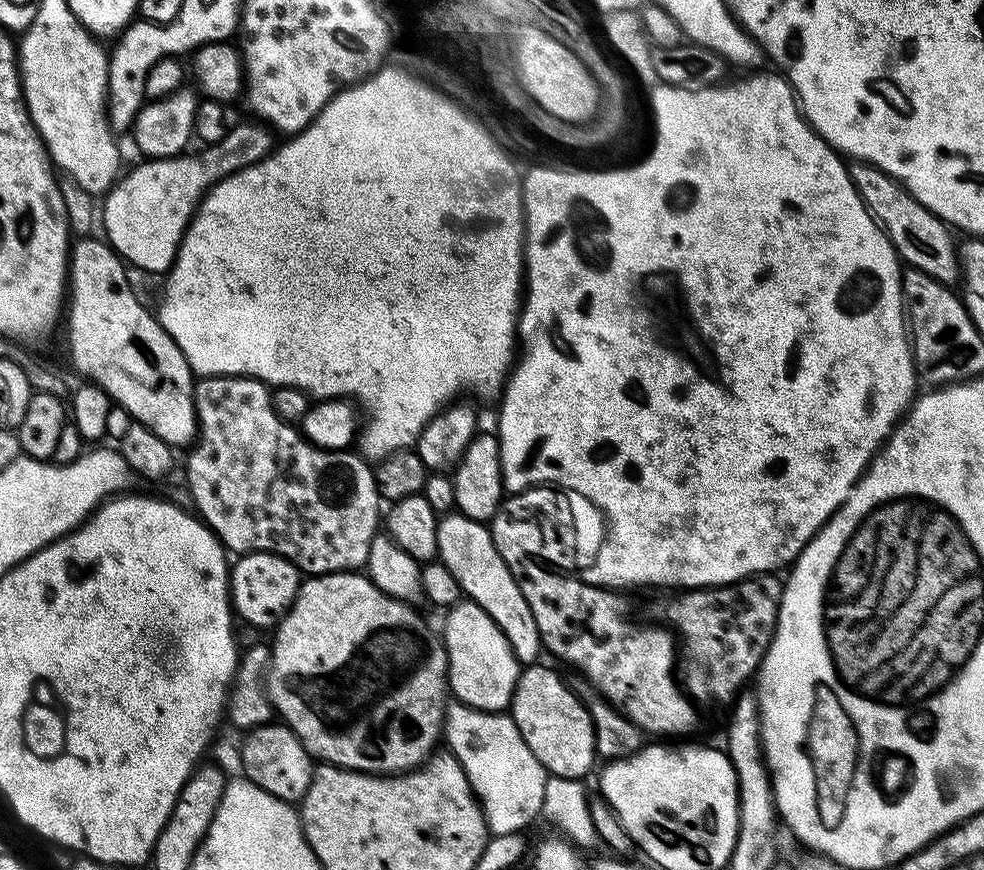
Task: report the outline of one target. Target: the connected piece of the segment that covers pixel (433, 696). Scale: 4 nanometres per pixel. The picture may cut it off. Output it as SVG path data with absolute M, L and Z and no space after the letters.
M359 571L354 572L331 572L325 576L308 576L307 579L301 583L300 593L296 595L296 603L292 605L292 609L285 614L284 619L280 621L278 627L275 629L276 641L271 641L270 651L272 653L271 662L269 664L267 684L268 693L270 694L272 707L277 712L277 715L287 724L289 728L295 733L301 742L304 744L304 749L308 751L317 761L325 764L334 764L337 768L347 768L353 772L367 772L369 774L391 774L391 773L405 773L409 770L415 770L425 763L437 751L438 745L441 743L442 733L446 728L446 713L450 703L450 689L448 678L448 652L444 646L444 641L436 632L423 620L422 617L416 613L417 609L408 603L394 599L393 596L388 596L382 590L378 590L378 586L374 586L374 582L368 579L367 575L361 574Z

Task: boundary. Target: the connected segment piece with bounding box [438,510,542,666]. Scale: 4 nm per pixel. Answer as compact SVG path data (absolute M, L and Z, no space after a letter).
M459 510L453 511L453 516L441 515L438 520L438 560L457 580L461 593L491 616L507 638L516 660L524 666L533 665L539 661L538 654L542 652L540 631L526 602L525 589L509 570L492 533L487 523L472 520Z

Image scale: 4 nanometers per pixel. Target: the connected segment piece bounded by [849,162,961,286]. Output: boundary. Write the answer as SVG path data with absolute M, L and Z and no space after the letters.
M856 162L849 167L849 172L859 196L887 234L888 240L896 248L897 255L913 269L921 270L942 285L952 286L955 281L957 283L961 277L960 261L954 240L952 244L953 233L947 224L918 203L891 176L872 165Z

